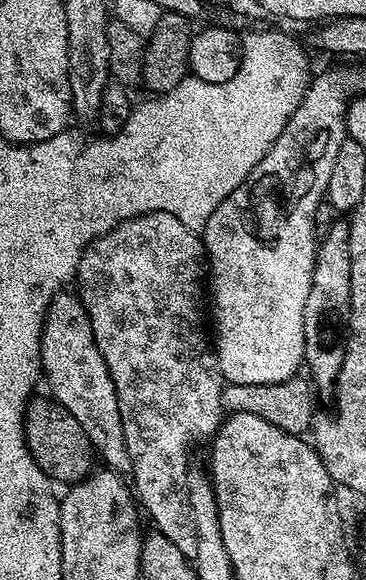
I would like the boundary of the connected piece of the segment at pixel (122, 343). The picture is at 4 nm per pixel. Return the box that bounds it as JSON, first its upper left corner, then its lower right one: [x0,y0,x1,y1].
[75,211,227,557]

